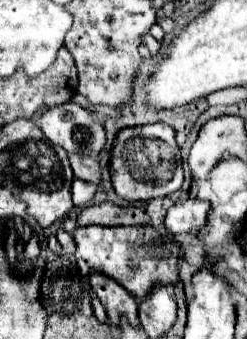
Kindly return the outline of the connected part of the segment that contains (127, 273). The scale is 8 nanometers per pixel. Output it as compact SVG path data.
M85 226L75 230L73 234L77 242L75 260L83 276L91 270L105 272L105 276L113 278L125 290L129 290L137 300L145 298L157 284L177 286L179 276L179 260L181 248L175 242L173 234L159 234L153 226L145 228L107 228L107 226Z

